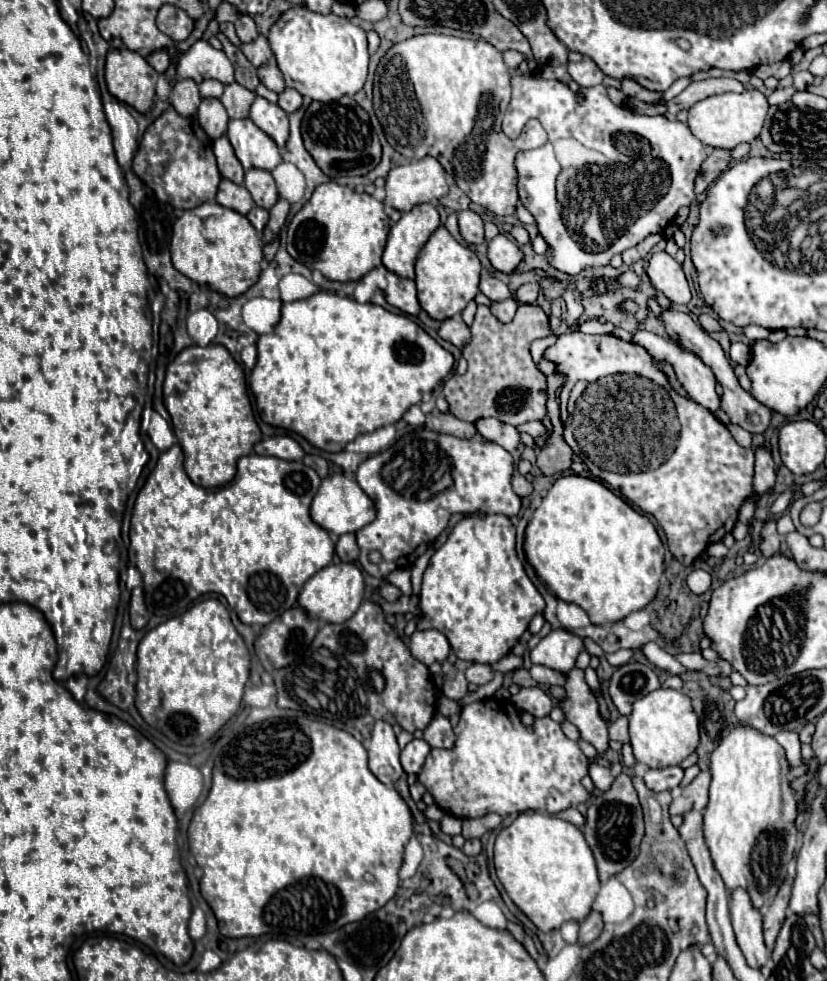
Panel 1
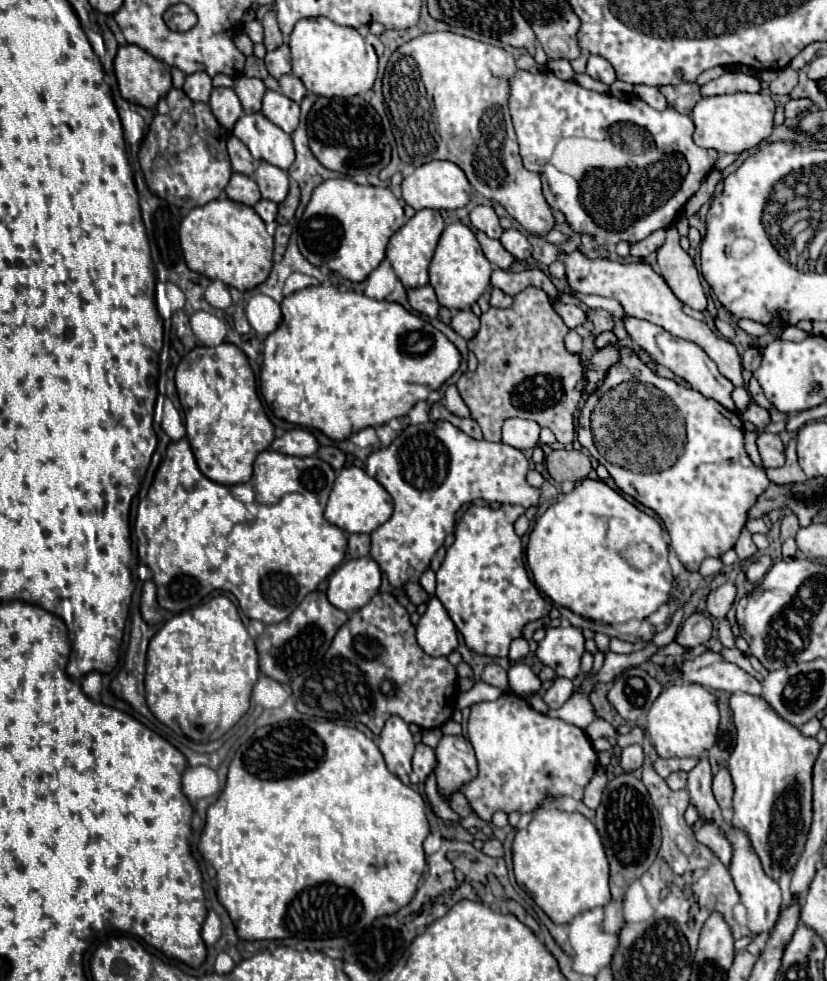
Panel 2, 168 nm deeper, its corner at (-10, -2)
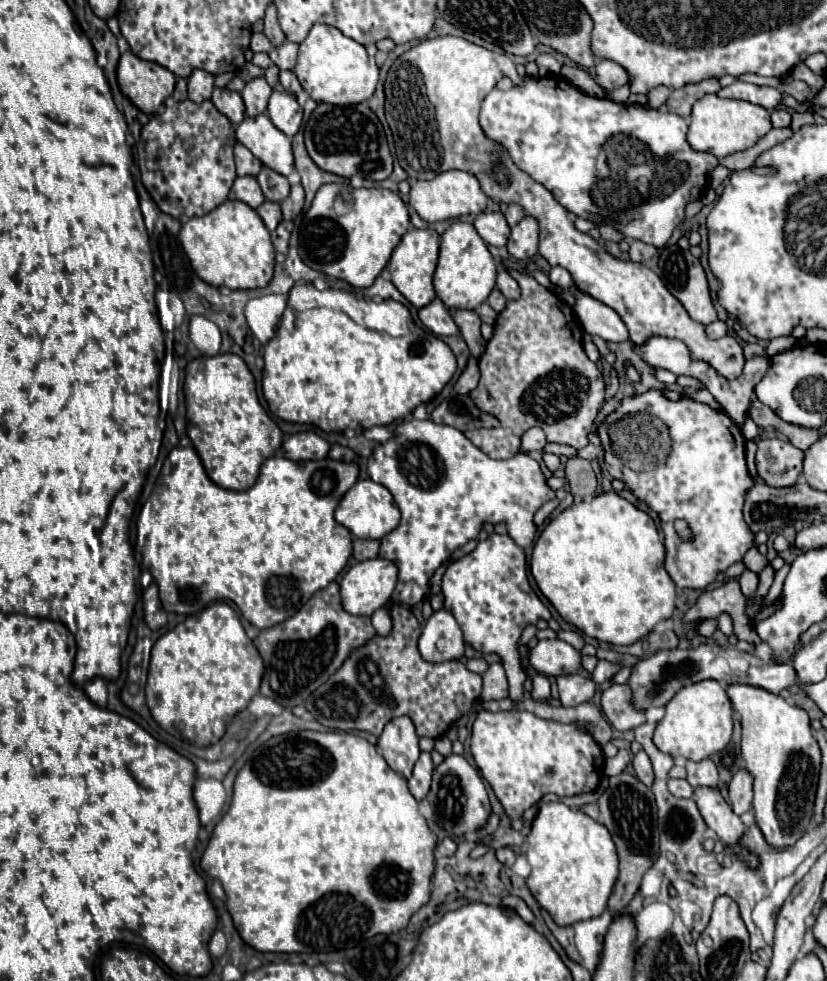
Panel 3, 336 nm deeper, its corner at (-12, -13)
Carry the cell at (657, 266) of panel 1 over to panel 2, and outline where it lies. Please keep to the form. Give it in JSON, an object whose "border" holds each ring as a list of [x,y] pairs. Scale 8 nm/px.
{"border":[[[675,224],[667,228],[667,240],[657,250],[657,264],[659,274],[663,276],[663,280],[667,280],[667,286],[681,302],[689,304],[695,310],[707,308],[707,298],[699,282],[699,272],[693,258],[679,246],[679,234],[675,230]]]}

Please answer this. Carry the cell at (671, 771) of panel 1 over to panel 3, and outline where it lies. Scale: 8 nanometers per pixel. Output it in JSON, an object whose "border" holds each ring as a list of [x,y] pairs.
{"border":[[[669,779],[667,785],[675,797],[693,797],[693,787],[687,783],[687,779]]]}

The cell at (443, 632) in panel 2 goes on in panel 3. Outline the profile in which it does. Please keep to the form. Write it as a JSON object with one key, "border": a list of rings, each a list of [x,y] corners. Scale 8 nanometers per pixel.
{"border":[[[441,609],[435,611],[421,633],[419,639],[419,651],[423,659],[427,661],[449,661],[449,659],[461,659],[463,657],[463,633],[457,625],[455,617]]]}

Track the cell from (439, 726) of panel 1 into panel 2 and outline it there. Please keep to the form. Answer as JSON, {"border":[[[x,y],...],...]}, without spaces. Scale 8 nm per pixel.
{"border":[[[443,736],[435,748],[435,778],[439,794],[445,798],[469,782],[477,774],[477,760],[471,742],[465,736]]]}

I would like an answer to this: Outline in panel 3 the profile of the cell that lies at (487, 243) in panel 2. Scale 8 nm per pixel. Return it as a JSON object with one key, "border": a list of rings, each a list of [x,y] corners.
{"border":[[[519,271],[509,273],[519,283],[521,297],[513,303],[507,303],[505,311],[499,313],[493,337],[489,339],[487,349],[479,359],[481,381],[469,393],[481,411],[499,415],[503,425],[499,429],[465,431],[465,437],[493,459],[509,459],[517,455],[521,451],[521,435],[531,427],[541,427],[547,433],[547,441],[581,449],[589,443],[595,417],[605,403],[605,383],[601,381],[603,375],[583,351],[583,327],[571,305],[559,299],[553,291],[539,285],[531,275],[523,275]]]}

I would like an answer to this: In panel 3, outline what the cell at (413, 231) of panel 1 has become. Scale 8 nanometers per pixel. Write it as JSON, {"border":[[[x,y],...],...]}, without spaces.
{"border":[[[415,229],[411,233],[405,233],[405,237],[395,247],[395,251],[391,255],[391,261],[387,265],[389,271],[391,271],[393,285],[417,309],[429,305],[435,299],[433,273],[435,273],[435,265],[437,265],[437,255],[439,255],[439,235],[433,229]]]}

